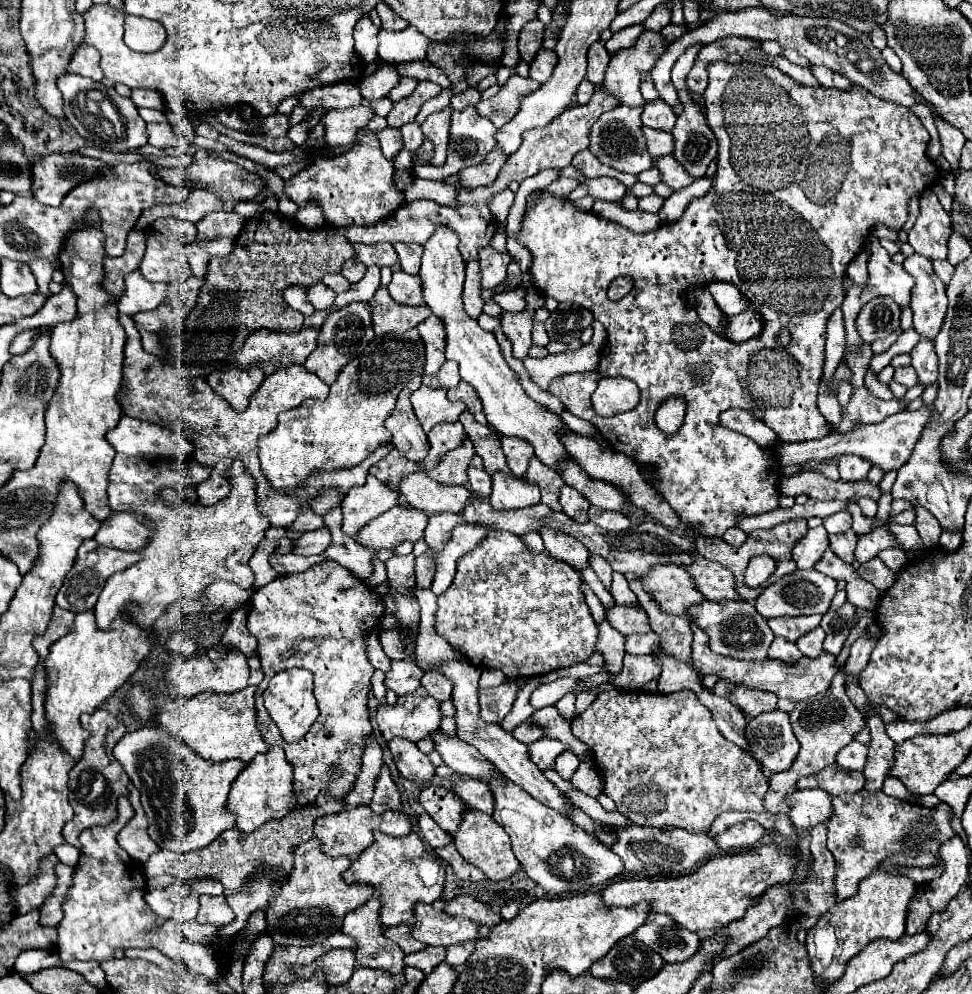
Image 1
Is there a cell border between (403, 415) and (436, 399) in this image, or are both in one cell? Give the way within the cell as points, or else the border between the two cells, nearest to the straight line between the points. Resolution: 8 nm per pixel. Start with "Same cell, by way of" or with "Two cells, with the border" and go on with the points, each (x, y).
Two cells, with the border (418, 388), (412, 394), (411, 403), (414, 412), (418, 417), (419, 423), (422, 425), (424, 432), (427, 433)

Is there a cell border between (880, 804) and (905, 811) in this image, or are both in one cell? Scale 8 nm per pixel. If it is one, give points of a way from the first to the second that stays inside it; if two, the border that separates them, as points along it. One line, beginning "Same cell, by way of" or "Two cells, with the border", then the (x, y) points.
Same cell, by way of (889, 800)

